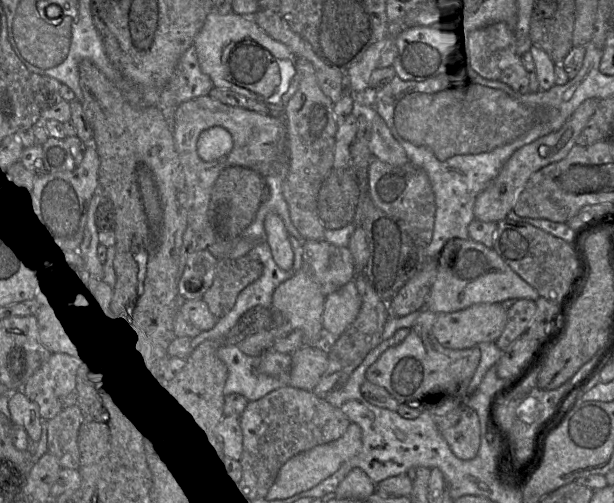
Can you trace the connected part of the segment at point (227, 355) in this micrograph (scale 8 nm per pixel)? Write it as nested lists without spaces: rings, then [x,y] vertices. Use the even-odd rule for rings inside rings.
[[[221,345],[217,355],[227,368],[224,396],[239,394],[253,402],[287,385],[286,379],[257,374],[258,357],[245,355],[237,346]]]

